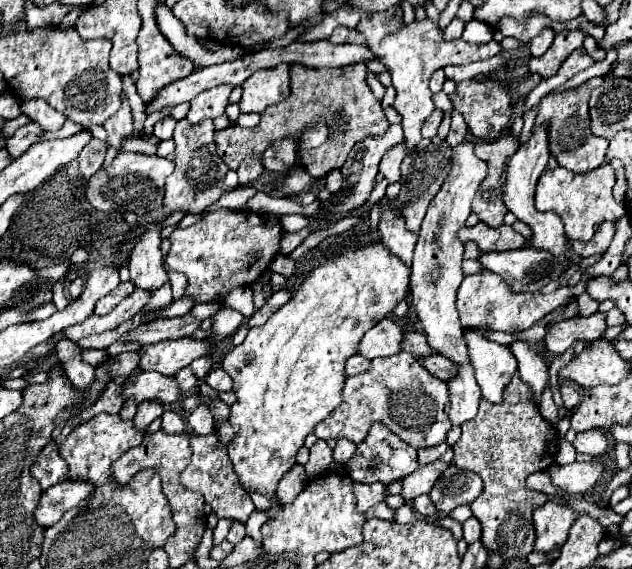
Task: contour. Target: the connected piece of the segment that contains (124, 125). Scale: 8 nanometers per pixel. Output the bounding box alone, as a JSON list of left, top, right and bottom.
[104,97,132,151]

